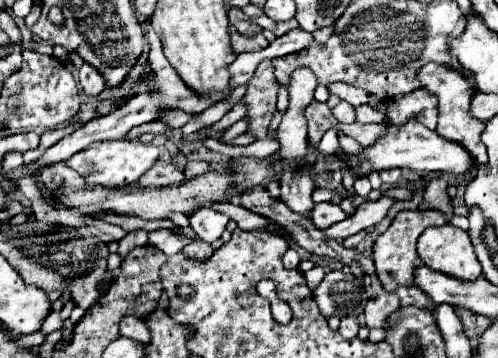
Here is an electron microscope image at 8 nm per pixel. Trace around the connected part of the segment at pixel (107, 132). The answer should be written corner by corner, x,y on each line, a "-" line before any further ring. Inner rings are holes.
149,22
143,24
145,28
145,38
147,38
147,44
151,46
151,52
149,52
149,64
151,64
151,70
149,70
149,80
141,86
141,92
131,98
127,104
123,104
121,108
101,116
101,118
95,118
91,122
87,122
85,126
77,128
73,134
65,136
63,140
59,140
55,146
51,146
41,160
37,160
33,166
29,166
29,174
35,174
35,170
39,166
47,166
47,164
55,164
55,162
63,162
67,158
71,158
73,154
85,150
89,144
97,142
97,140
123,140
127,136
127,132
133,128
133,126
139,126
139,124
145,124
145,122
153,122
153,120
159,120
163,112
167,110
183,110
187,114
201,114
205,108
211,106
209,98
207,96
201,96
201,94
195,94
193,90
189,90
189,86
179,78
179,74
175,72
175,68
171,68
171,64
167,62
167,58
163,56
163,50
161,50
161,42
159,42
159,36
155,34
155,30
149,26

